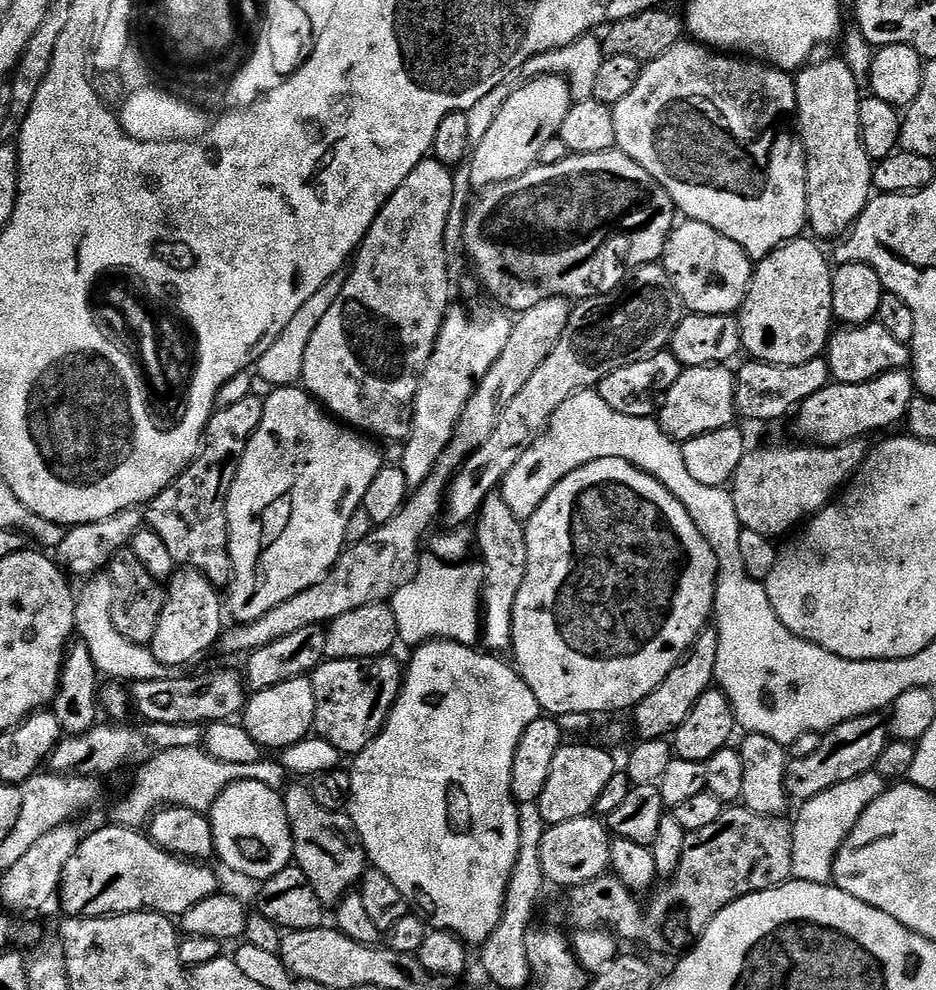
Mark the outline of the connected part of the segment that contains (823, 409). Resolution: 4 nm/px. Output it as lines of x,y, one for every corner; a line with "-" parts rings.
908,370
883,372
878,378
861,384
829,383
827,388
818,390
806,402
802,402
796,416
796,432
801,441
817,446
833,448
851,440
871,437
871,432
892,428
908,415
912,401
916,399
916,382

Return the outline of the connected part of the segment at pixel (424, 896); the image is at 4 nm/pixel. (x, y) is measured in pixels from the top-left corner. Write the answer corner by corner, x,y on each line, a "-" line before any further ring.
430,640
420,645
411,655
412,661
406,664
404,684
400,688
396,705
384,723
384,731
376,735
370,746
355,753
353,760
356,761
350,766
352,781
346,811
362,838
371,867
381,871
405,896
413,909
421,908
416,910
422,913
423,919
433,929
451,932
463,940
465,945
483,946
503,916
507,886
519,856
519,807
512,797
514,754
526,726
540,717
542,709
538,698
534,698
534,690
526,686
519,671
499,655
489,654
476,646
455,644
453,640

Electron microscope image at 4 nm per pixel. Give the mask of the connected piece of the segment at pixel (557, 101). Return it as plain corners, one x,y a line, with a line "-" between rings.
545,74
529,81
514,89
505,98
504,105
495,109
493,124
471,149
472,182
477,189
491,188
493,184
531,172
540,164
546,142
559,137
562,122
566,122
566,114
574,103
572,85
560,74

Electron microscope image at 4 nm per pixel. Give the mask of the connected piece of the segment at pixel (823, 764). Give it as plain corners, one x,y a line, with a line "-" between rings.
883,711
868,716
850,718
838,727
823,733
824,741
810,758
789,759
784,790
796,802
803,802
854,778
871,773
878,762
878,754
886,750
890,739
890,720

